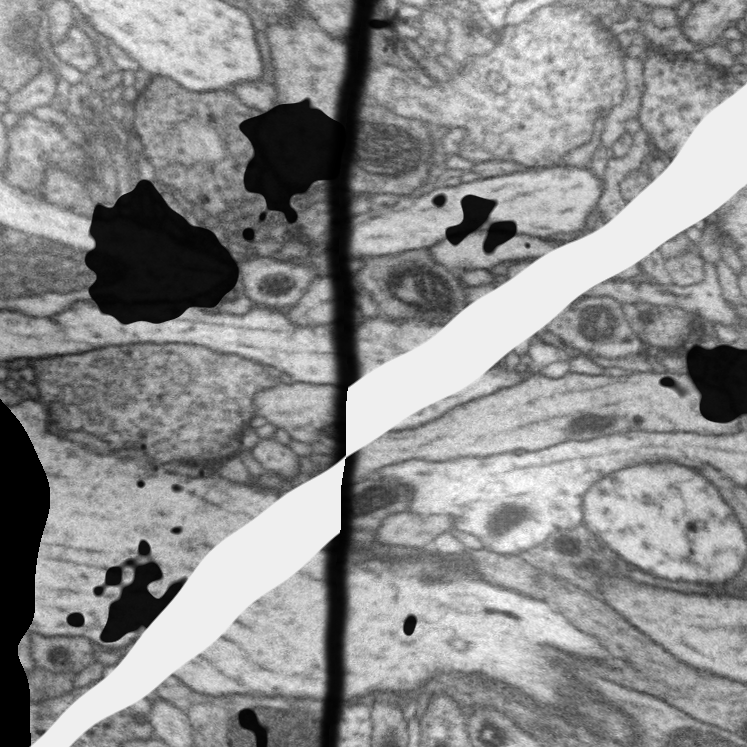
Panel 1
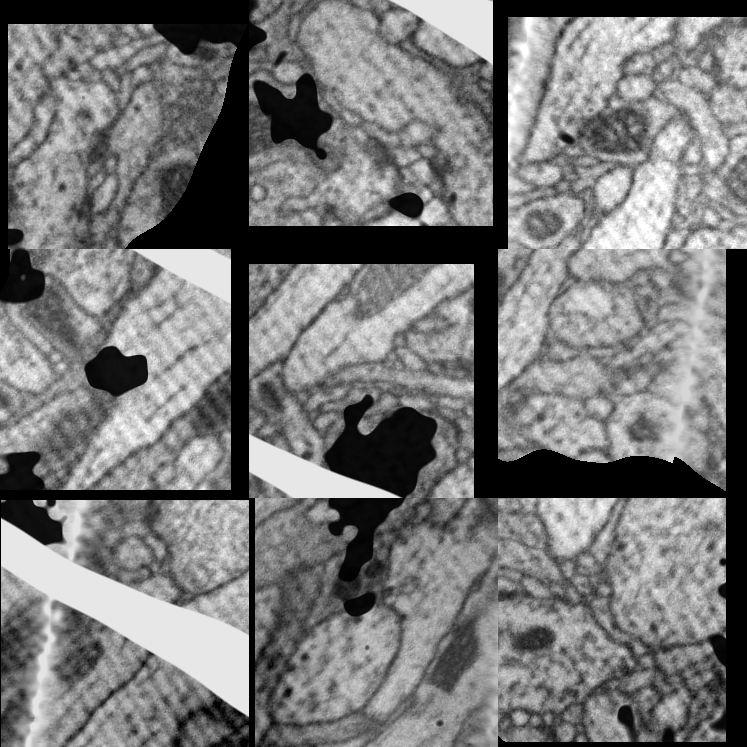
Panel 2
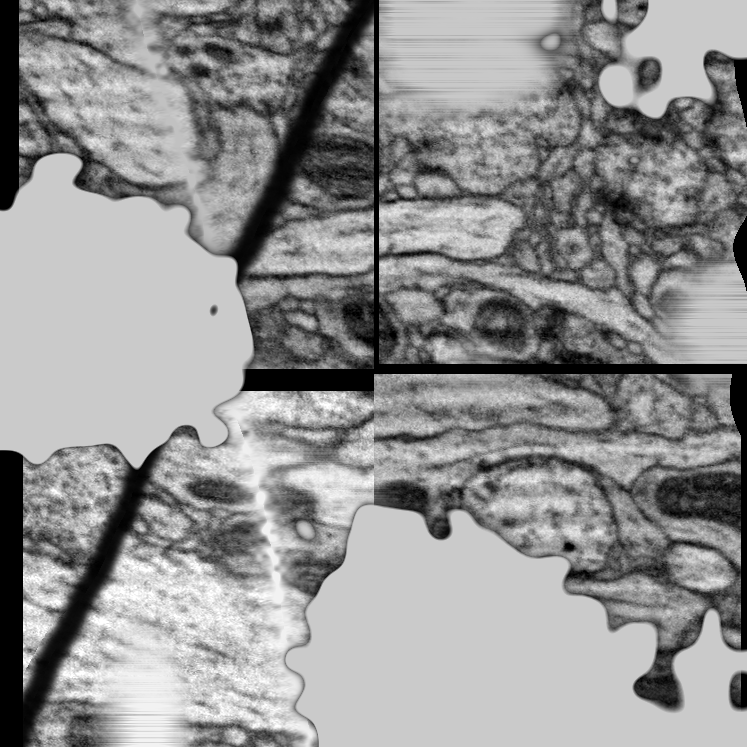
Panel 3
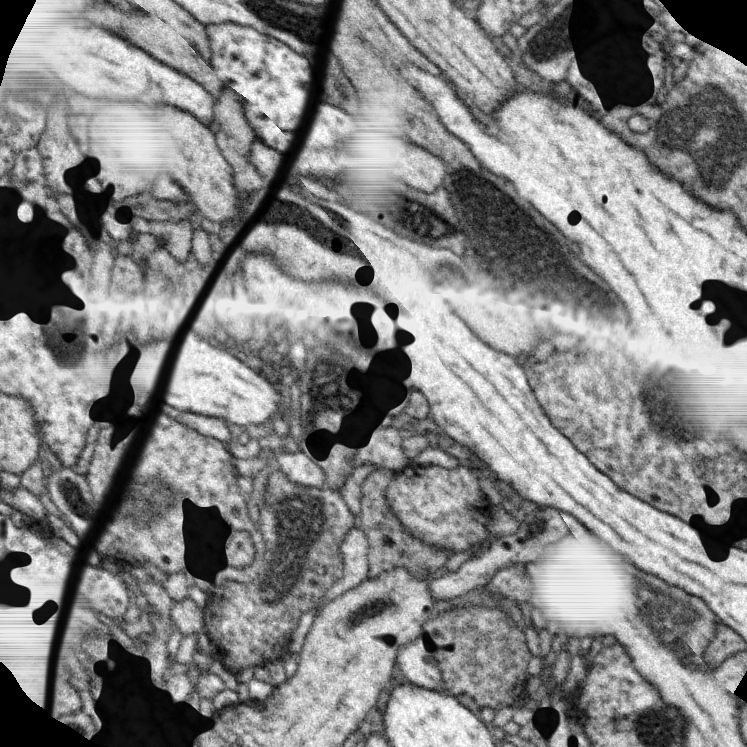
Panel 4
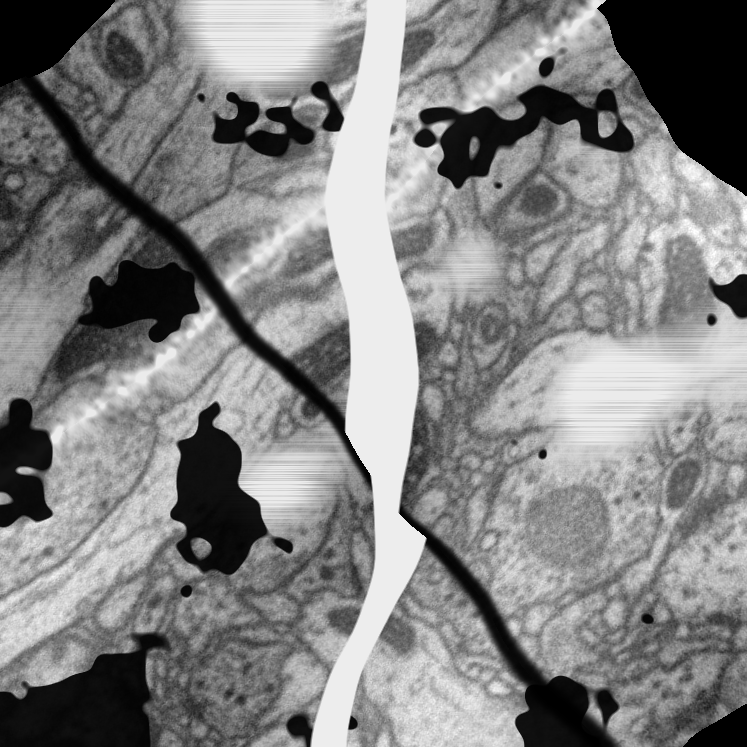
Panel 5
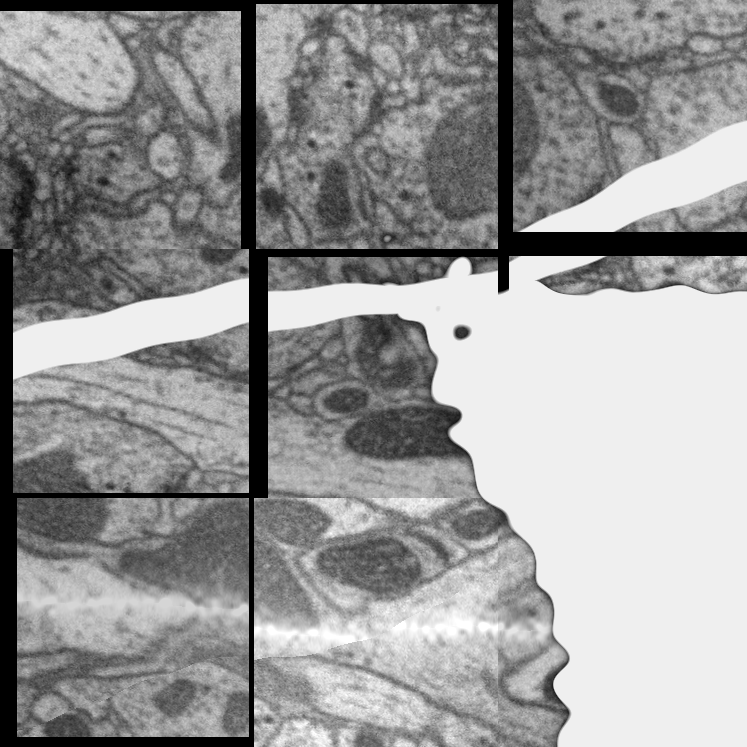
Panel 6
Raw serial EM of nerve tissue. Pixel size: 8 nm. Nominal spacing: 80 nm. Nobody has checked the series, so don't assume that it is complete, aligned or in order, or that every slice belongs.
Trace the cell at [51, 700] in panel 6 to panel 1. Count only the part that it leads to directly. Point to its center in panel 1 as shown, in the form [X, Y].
[171, 725]

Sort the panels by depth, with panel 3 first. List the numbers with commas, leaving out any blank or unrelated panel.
3, 1, 2, 4, 5, 6

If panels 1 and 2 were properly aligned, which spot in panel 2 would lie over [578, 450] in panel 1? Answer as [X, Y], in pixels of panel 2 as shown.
[442, 630]

